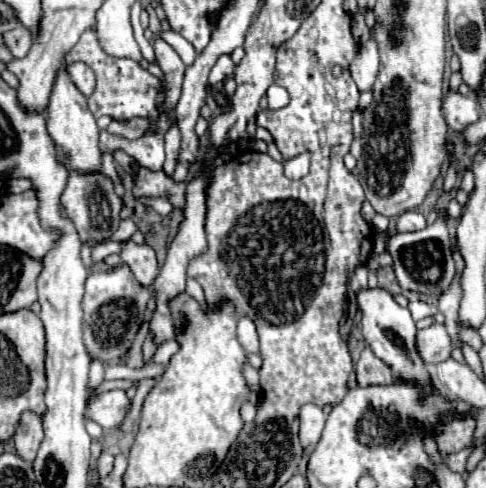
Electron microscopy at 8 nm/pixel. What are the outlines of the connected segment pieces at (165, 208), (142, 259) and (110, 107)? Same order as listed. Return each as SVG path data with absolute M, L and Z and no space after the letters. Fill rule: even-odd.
M139 197L137 201L145 206L153 207L159 214L167 215L173 211L172 205L165 199L154 199L149 197Z
M128 239L122 243L120 259L122 259L122 263L126 263L130 267L134 277L144 287L150 287L154 283L154 279L158 275L158 265L156 265L156 253L150 245L146 245L146 243L138 245L132 239Z
M94 29L84 31L80 41L76 43L76 47L66 53L66 63L70 63L70 61L82 61L82 63L90 65L92 71L96 73L96 91L88 99L88 107L94 117L100 117L100 115L110 115L112 119L132 119L132 117L156 119L158 117L160 105L164 101L164 95L160 91L162 81L158 77L150 75L146 69L142 69L132 59L108 57L100 49Z

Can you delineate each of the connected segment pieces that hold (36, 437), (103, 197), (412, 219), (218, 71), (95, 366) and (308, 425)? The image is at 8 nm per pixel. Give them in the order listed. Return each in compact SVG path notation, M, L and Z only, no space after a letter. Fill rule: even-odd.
M24 411L20 415L20 425L16 427L16 433L14 433L14 443L16 443L18 455L26 461L34 461L42 439L44 439L42 417L34 411Z
M70 169L66 189L60 195L60 203L64 207L64 213L74 223L82 241L104 239L104 237L112 235L120 225L120 211L124 207L122 199L114 191L114 181L106 173L102 173L102 171L80 173L80 171L74 171L74 169Z
M406 211L398 217L398 233L406 233L406 231L420 231L426 227L426 217L420 211Z
M222 55L222 57L216 61L216 65L212 67L212 71L210 71L206 89L214 87L214 85L220 83L220 81L226 81L226 79L234 77L234 69L236 69L236 63L230 59L230 55Z
M94 357L92 367L90 367L90 381L88 381L88 385L92 389L96 389L102 383L102 375L104 375L104 361L98 359L98 357Z
M304 405L300 409L300 443L302 447L312 447L320 441L320 435L322 435L322 429L324 429L324 423L326 423L326 415L324 411L318 407L318 405Z

